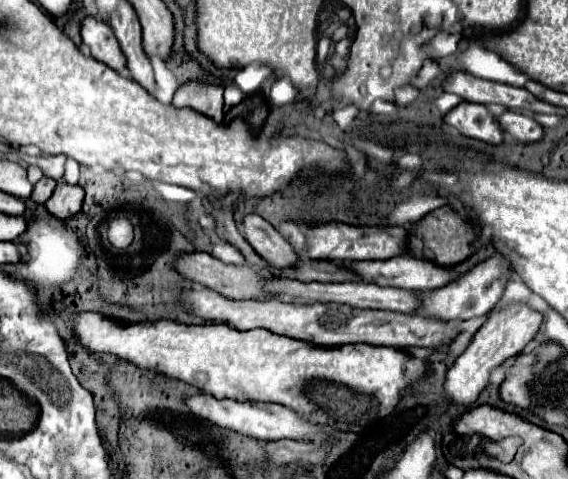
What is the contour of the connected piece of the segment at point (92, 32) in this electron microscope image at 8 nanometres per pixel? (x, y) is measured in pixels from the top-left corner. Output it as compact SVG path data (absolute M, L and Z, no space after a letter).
M85 17L81 21L81 37L89 47L91 57L119 71L125 67L125 57L117 47L117 39L113 39L113 31L107 23L97 21L95 17Z

